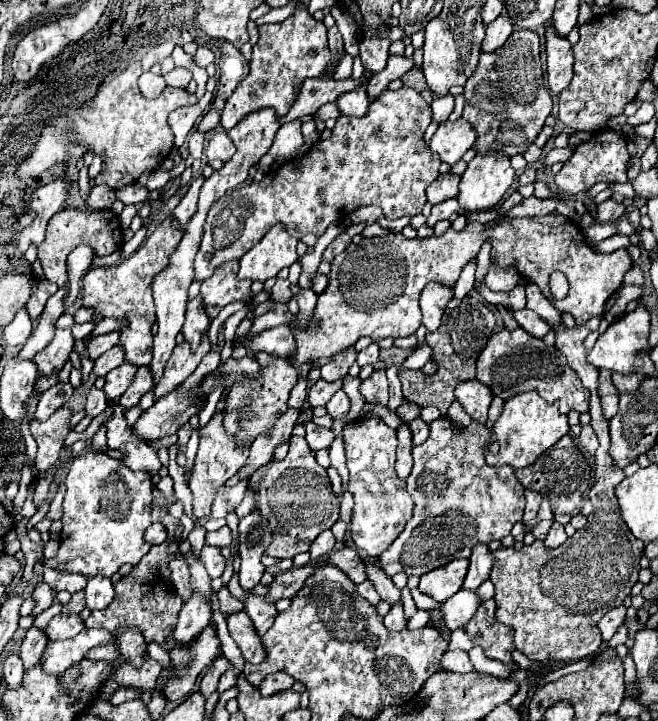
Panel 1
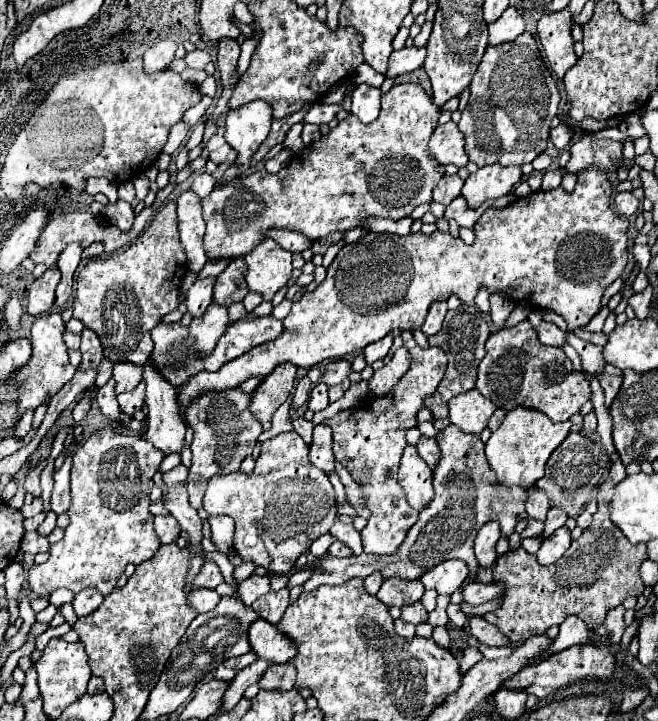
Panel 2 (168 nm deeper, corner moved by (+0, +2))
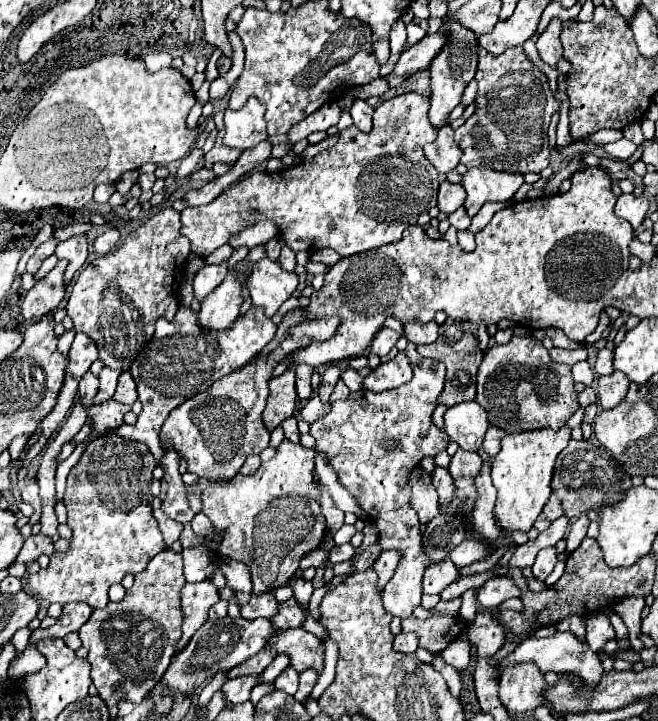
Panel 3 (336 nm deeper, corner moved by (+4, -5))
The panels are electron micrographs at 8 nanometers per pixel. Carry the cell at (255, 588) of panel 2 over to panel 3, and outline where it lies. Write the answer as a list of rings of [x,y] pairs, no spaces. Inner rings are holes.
[[[274,594],[252,596],[250,602],[240,608],[240,612],[242,612],[242,618],[248,618],[248,620],[254,620],[254,618],[260,618],[260,616],[272,618],[278,612],[278,602],[276,602]]]

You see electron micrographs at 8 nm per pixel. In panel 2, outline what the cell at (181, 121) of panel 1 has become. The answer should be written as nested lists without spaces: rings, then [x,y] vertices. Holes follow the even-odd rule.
[[[204,95],[204,97],[200,99],[200,103],[196,103],[194,107],[190,107],[190,109],[184,113],[182,121],[184,121],[186,125],[194,127],[198,121],[202,121],[202,119],[204,119],[204,115],[206,115],[206,113],[208,113],[208,109],[210,109],[210,105],[212,105],[212,97]]]

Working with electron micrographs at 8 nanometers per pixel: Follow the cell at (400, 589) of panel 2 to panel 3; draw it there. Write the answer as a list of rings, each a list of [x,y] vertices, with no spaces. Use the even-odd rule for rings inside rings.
[[[408,344],[406,356],[414,372],[408,384],[380,392],[380,396],[364,388],[352,392],[348,400],[332,402],[332,410],[310,426],[316,450],[326,456],[326,462],[338,474],[338,482],[358,500],[370,520],[374,520],[380,532],[380,546],[384,550],[394,548],[402,552],[394,579],[382,591],[384,609],[398,618],[412,616],[412,610],[420,606],[422,574],[430,564],[422,550],[418,514],[410,506],[410,470],[418,468],[424,458],[434,458],[438,452],[446,450],[450,442],[446,430],[440,430],[432,422],[432,412],[438,406],[436,400],[444,388],[442,362],[422,358],[416,352],[416,344]]]

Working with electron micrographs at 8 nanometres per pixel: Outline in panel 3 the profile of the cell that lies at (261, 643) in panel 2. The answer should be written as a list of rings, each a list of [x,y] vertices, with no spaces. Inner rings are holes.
[[[304,628],[282,630],[282,634],[270,638],[268,648],[274,648],[276,652],[286,652],[290,656],[290,664],[298,672],[312,668],[322,674],[324,670],[324,642]]]

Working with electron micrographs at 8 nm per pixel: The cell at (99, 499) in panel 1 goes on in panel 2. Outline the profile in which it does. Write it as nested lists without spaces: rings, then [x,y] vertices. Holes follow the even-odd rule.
[[[114,429],[96,431],[96,433],[92,433],[92,435],[86,439],[86,443],[84,443],[82,447],[78,447],[78,451],[76,451],[74,457],[72,457],[72,505],[70,505],[70,509],[68,509],[70,525],[64,529],[64,537],[62,537],[56,545],[50,547],[50,559],[48,559],[46,563],[42,563],[42,565],[34,565],[34,567],[30,569],[30,575],[28,575],[30,589],[32,589],[38,597],[48,597],[48,595],[50,595],[54,589],[58,589],[58,587],[66,587],[66,589],[70,589],[70,591],[74,591],[74,593],[78,593],[78,591],[82,591],[82,589],[86,589],[86,587],[96,587],[102,595],[108,595],[108,593],[116,587],[116,579],[124,573],[124,567],[126,567],[128,563],[140,565],[142,561],[150,559],[150,557],[158,551],[160,541],[158,541],[158,535],[156,535],[154,529],[152,529],[152,519],[154,519],[154,517],[152,517],[150,511],[148,511],[148,507],[150,507],[150,497],[148,497],[148,495],[150,495],[150,489],[154,487],[152,475],[158,471],[162,457],[164,457],[162,451],[158,451],[150,441],[144,441],[144,437],[140,437],[140,435],[136,435],[136,433],[118,433],[118,431],[114,431]]]

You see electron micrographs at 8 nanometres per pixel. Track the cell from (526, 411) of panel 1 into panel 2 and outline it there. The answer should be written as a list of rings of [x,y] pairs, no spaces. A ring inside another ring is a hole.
[[[518,405],[512,411],[508,411],[502,425],[492,431],[488,443],[486,443],[486,459],[492,467],[492,471],[498,477],[498,483],[502,485],[520,485],[520,487],[534,487],[534,481],[538,481],[544,475],[544,465],[550,457],[550,453],[566,439],[570,433],[570,421],[554,423],[548,415],[534,407]]]

